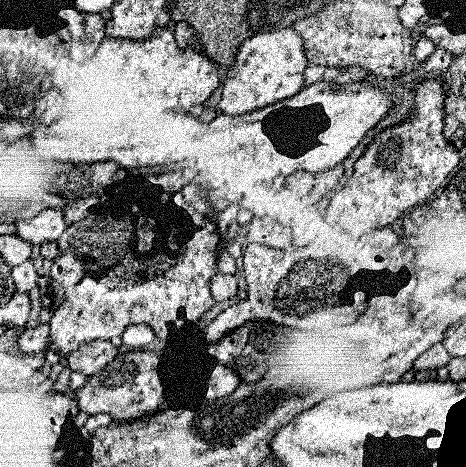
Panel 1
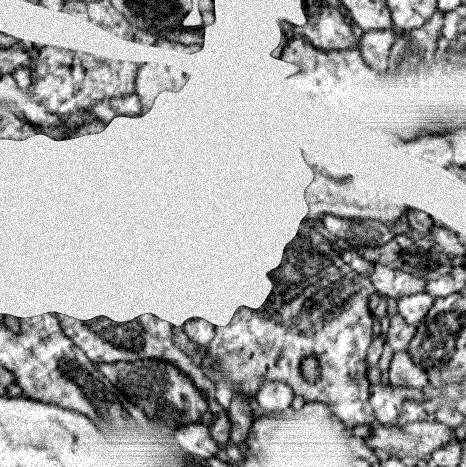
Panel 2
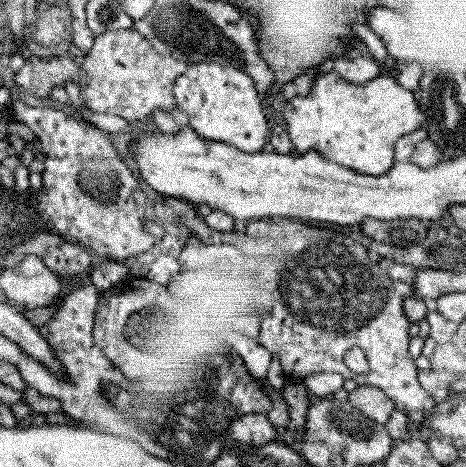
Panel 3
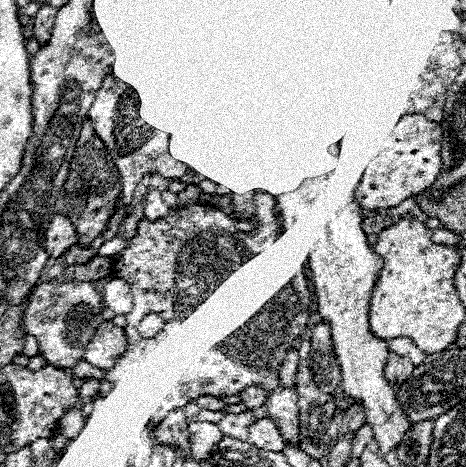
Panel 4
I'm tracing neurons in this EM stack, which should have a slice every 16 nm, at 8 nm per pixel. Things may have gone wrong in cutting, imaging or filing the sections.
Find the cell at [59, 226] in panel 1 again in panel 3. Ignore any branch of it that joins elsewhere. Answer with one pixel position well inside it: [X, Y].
[432, 284]

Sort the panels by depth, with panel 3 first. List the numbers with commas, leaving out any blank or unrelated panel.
3, 4, 2, 1

